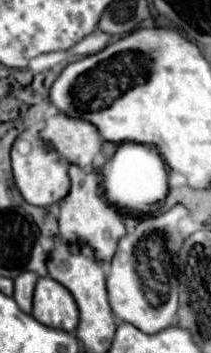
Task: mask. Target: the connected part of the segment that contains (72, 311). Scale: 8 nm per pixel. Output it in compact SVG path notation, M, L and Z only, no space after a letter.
M40 277L34 289L34 319L46 327L74 333L78 325L78 307L66 287L52 277Z

